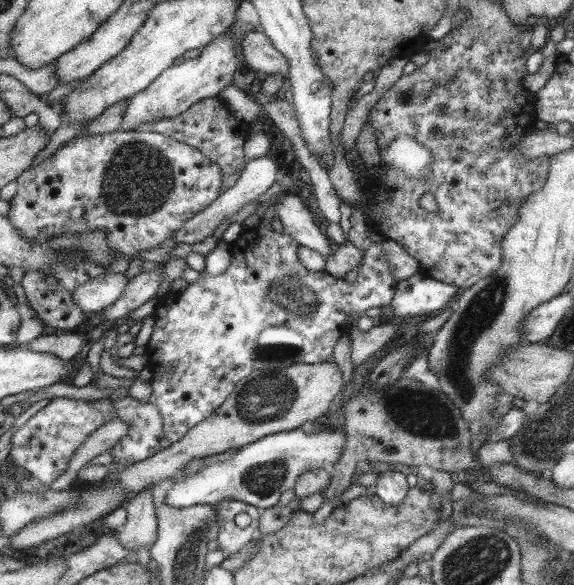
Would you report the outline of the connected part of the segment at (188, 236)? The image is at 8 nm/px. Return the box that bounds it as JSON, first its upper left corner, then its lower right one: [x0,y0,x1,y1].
[169,156,277,245]

